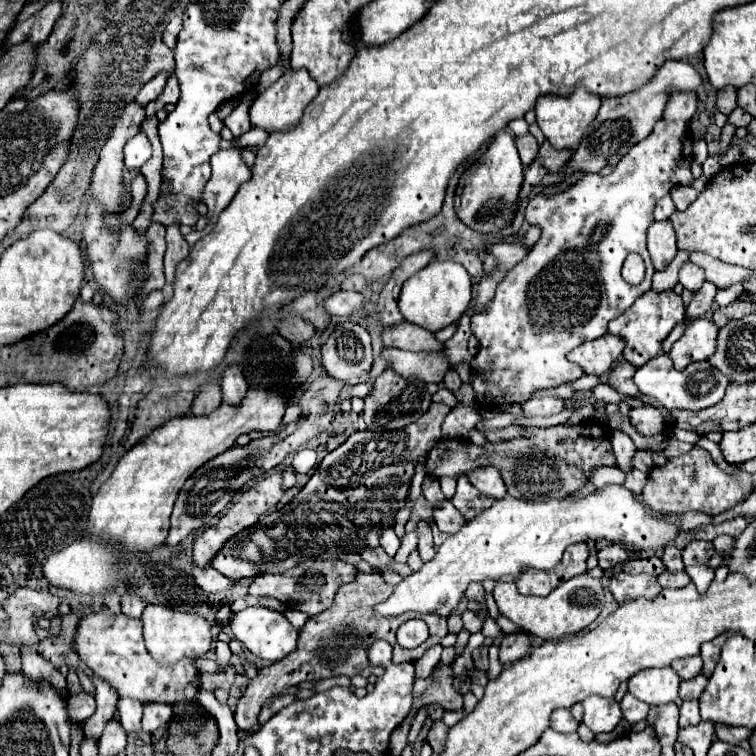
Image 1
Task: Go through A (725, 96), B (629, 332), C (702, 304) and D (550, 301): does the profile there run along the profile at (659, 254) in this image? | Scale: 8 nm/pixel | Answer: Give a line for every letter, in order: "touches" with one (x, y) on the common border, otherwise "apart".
A: apart
B: apart
C: apart
D: touches (647, 247)

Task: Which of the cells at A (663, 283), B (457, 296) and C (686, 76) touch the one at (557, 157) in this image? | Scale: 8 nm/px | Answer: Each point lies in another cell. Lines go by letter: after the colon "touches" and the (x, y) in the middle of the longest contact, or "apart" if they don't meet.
A: apart
B: apart
C: touches (569, 159)

